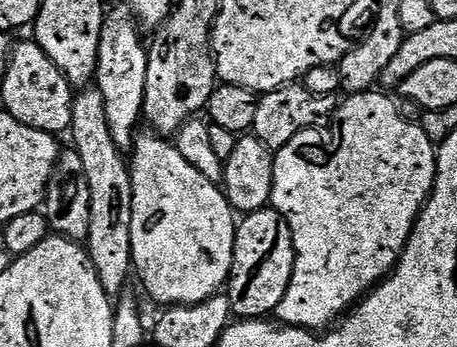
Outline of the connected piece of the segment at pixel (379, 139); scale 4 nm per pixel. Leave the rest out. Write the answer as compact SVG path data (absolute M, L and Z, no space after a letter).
M370 90L342 99L327 126L295 134L273 157L271 206L287 222L297 255L289 289L275 313L282 325L310 330L336 325L397 267L409 236L417 227L417 218L433 194L437 148L423 134L420 123L412 124L401 116L389 96L392 95L381 90Z

